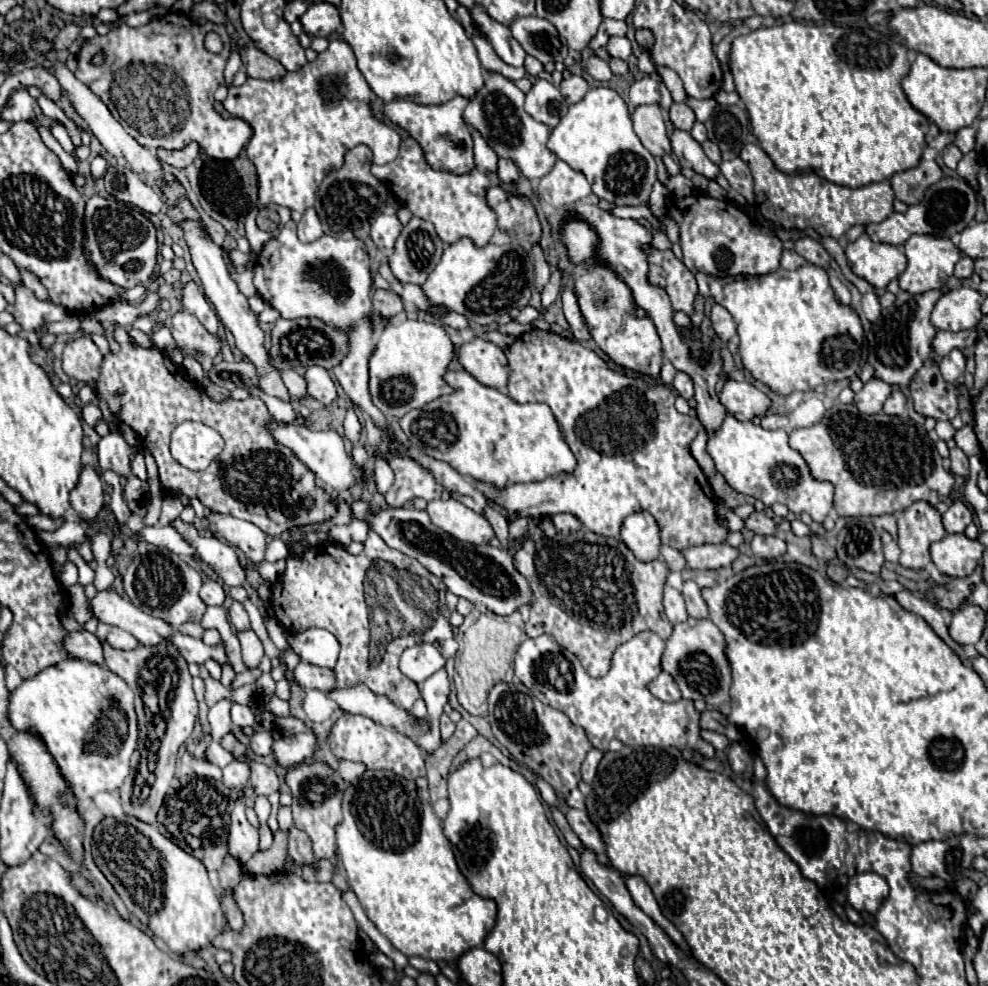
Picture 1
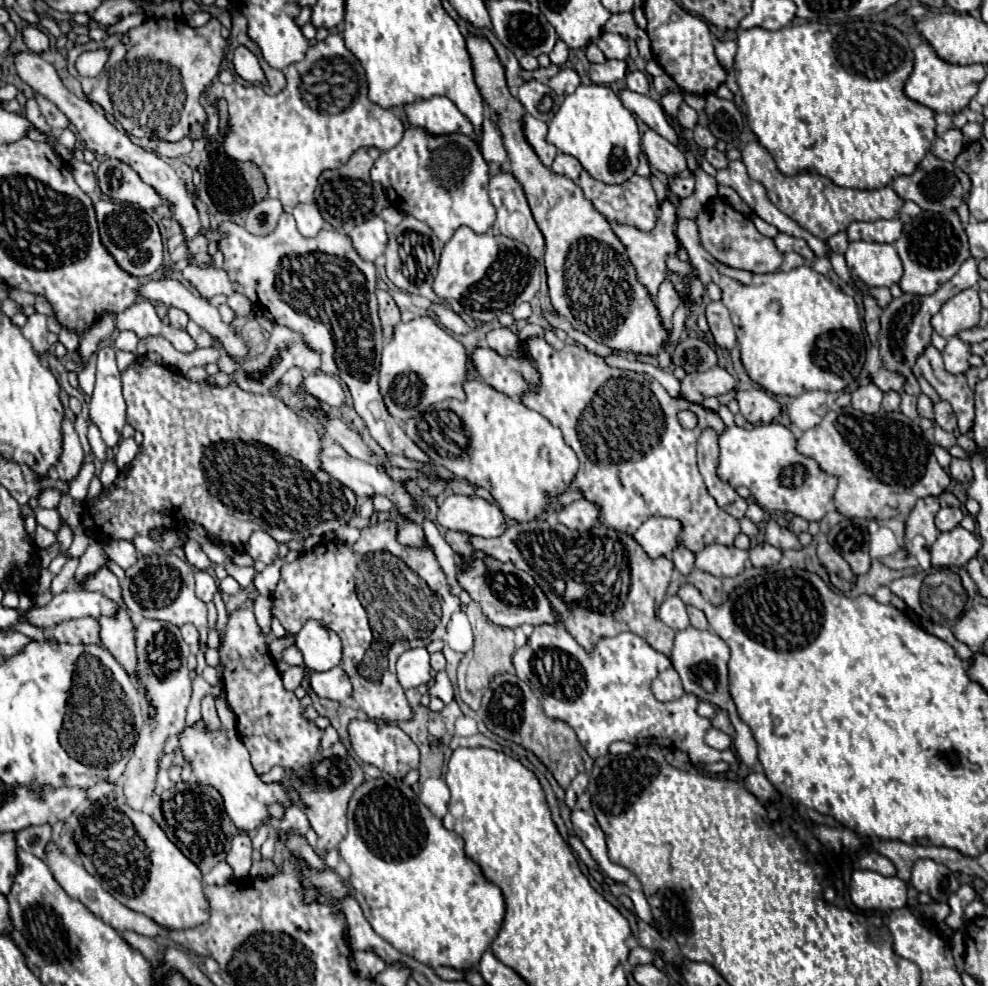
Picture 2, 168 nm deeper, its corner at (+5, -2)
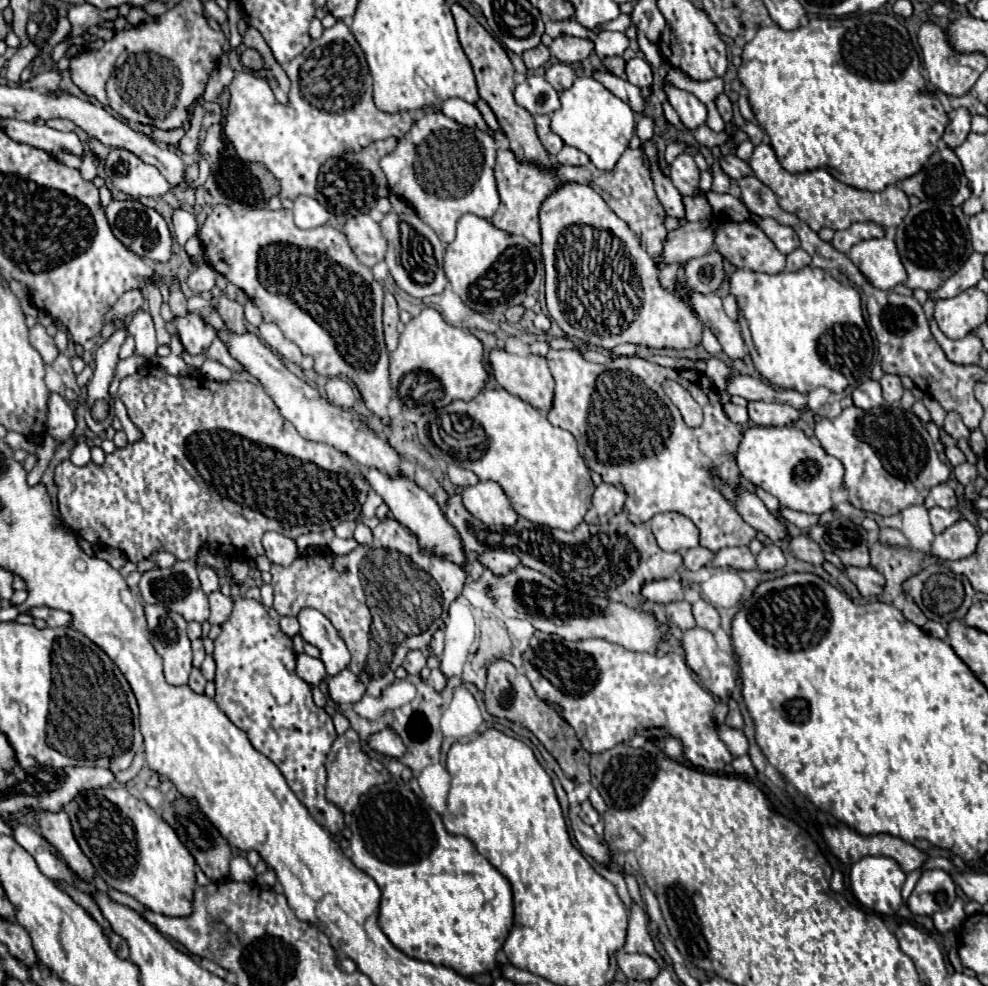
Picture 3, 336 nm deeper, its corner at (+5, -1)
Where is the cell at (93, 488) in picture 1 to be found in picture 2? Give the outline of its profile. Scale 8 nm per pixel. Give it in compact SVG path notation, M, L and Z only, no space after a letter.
M64 416L64 422L62 422L62 454L60 454L60 462L56 464L60 480L70 482L78 474L82 460L84 460L84 452L82 452L78 434L74 430L74 424Z

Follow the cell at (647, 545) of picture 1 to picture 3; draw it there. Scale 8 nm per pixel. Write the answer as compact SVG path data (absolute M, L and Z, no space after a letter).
M662 513L648 523L656 543L664 551L684 551L698 545L698 529L680 513Z

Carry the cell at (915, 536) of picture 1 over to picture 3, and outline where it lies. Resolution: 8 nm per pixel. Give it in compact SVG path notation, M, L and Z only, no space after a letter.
M936 485L936 487L930 489L930 495L926 497L924 505L926 505L926 509L932 509L936 505L952 509L952 507L958 505L958 501L956 501L956 495L954 495L952 487L948 487L948 485Z

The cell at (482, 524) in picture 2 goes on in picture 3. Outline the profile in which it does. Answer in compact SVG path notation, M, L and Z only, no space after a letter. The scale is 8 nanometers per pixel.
M480 481L476 487L466 487L460 495L462 505L488 527L510 527L518 519L508 497L504 497L504 491L494 481Z

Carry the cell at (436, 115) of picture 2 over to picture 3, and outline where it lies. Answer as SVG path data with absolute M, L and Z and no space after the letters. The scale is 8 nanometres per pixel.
M446 99L446 101L440 105L440 111L442 111L446 117L454 119L456 123L460 123L460 125L476 127L476 129L482 129L482 131L486 129L484 119L480 117L480 111L478 111L474 105L466 103L466 101Z

